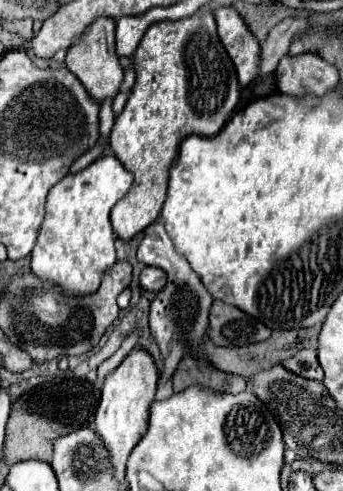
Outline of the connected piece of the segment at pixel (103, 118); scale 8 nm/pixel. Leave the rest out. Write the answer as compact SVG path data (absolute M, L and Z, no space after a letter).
M104 99L100 109L100 137L108 139L110 129L114 125L114 113L112 113L112 99Z

